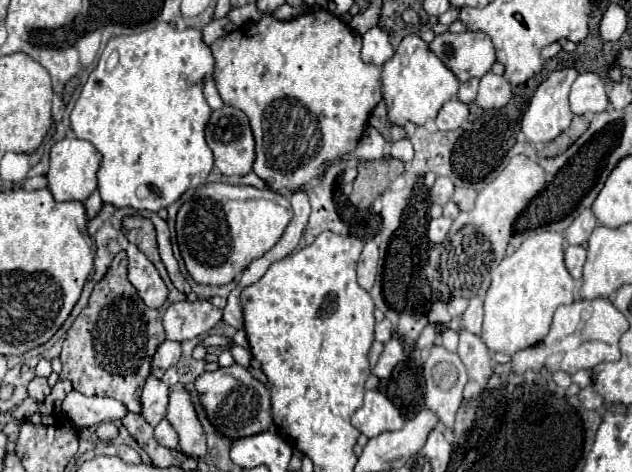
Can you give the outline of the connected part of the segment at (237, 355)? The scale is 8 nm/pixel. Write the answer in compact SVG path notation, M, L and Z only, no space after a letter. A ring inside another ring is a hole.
M234 345L234 347L230 349L230 353L234 355L234 359L236 359L240 365L244 365L244 367L250 367L250 361L252 361L252 353L250 353L246 347ZM236 349L240 349L240 351L236 351Z

